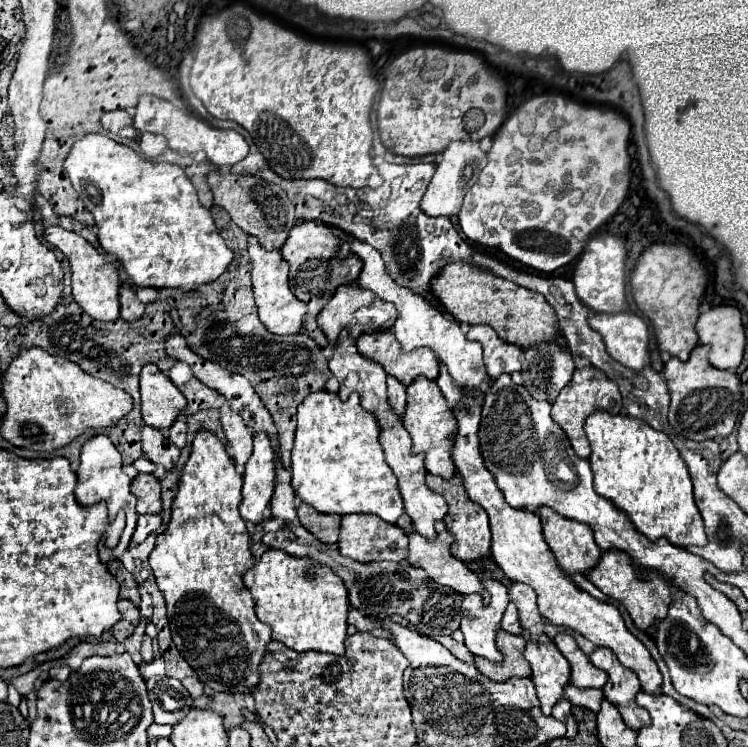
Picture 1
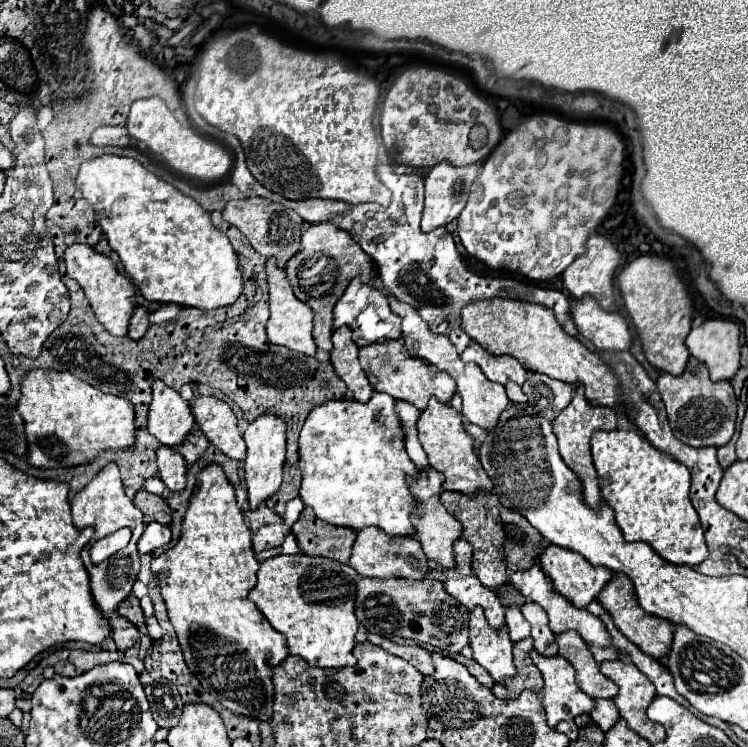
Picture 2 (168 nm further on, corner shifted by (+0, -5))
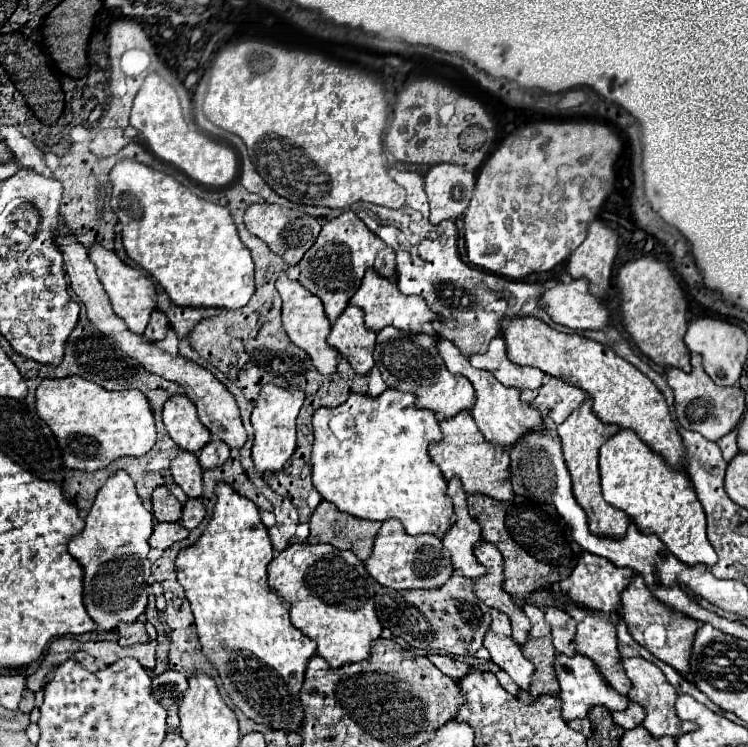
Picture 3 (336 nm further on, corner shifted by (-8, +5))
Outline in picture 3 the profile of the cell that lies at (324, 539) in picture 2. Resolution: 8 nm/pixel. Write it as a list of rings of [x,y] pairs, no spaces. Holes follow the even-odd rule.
[[[327,500],[315,508],[309,526],[309,544],[331,544],[341,550],[353,550],[363,562],[371,556],[373,540],[381,528],[379,522],[359,520],[355,516],[339,512],[339,508]]]

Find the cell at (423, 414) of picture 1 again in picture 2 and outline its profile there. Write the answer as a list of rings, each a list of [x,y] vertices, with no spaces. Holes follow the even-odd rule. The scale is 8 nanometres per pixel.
[[[431,398],[431,402],[427,404],[427,410],[423,410],[417,420],[417,430],[419,430],[419,442],[423,444],[423,450],[427,452],[429,464],[445,476],[443,490],[475,494],[477,490],[489,492],[493,488],[489,476],[485,474],[485,470],[479,464],[477,454],[473,452],[471,436],[465,432],[461,416],[459,416],[459,412],[455,412],[455,408],[451,404]]]

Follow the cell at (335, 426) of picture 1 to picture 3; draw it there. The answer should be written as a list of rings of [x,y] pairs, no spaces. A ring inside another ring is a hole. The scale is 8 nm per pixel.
[[[387,388],[381,396],[377,398],[371,398],[367,394],[351,394],[347,398],[347,402],[343,402],[341,406],[337,408],[319,408],[315,414],[313,414],[313,428],[315,428],[315,444],[313,444],[313,452],[311,452],[311,470],[313,470],[313,484],[315,488],[319,490],[319,494],[333,502],[341,512],[345,514],[351,514],[351,516],[357,516],[357,518],[363,518],[363,520],[389,520],[389,518],[397,518],[403,522],[405,530],[409,534],[435,534],[435,536],[443,536],[447,532],[447,528],[451,528],[451,524],[455,522],[455,512],[453,512],[453,504],[447,496],[447,488],[445,488],[445,478],[443,474],[439,472],[439,468],[429,460],[429,454],[427,454],[427,448],[429,444],[433,442],[439,442],[443,432],[439,428],[439,420],[435,416],[435,412],[431,410],[419,410],[415,408],[415,396],[411,394],[403,394],[399,390],[393,390],[393,388]]]

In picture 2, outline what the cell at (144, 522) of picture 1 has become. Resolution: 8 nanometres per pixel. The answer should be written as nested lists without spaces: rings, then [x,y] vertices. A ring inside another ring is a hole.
[[[155,522],[155,524],[147,524],[147,526],[145,526],[145,532],[143,532],[143,536],[139,538],[137,548],[139,548],[141,554],[149,554],[151,550],[167,544],[169,540],[171,540],[171,530],[169,530],[169,526],[163,526],[163,524],[157,524],[157,522]]]

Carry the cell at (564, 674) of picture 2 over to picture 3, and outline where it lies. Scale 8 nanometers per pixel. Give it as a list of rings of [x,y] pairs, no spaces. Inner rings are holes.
[[[559,654],[557,656],[557,662],[555,662],[555,670],[557,670],[557,680],[561,684],[561,692],[559,692],[559,698],[561,698],[561,704],[563,704],[563,720],[565,722],[571,722],[575,718],[587,718],[589,710],[593,706],[605,706],[609,708],[611,712],[613,710],[623,710],[627,708],[629,704],[629,698],[615,692],[601,676],[601,672],[597,670],[597,666],[587,658],[587,656],[563,656]]]

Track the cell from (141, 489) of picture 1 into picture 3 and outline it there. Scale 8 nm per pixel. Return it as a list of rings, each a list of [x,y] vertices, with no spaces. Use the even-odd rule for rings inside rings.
[[[165,486],[155,488],[151,504],[153,504],[153,516],[157,518],[157,522],[179,522],[181,520],[183,506]]]

